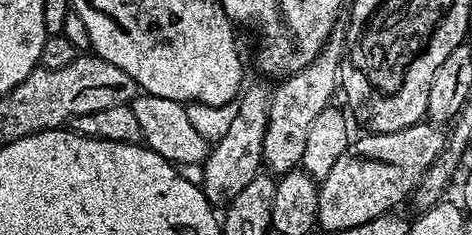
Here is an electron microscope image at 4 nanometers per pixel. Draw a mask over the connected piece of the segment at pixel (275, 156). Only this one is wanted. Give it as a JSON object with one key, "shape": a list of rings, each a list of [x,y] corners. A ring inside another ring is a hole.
{"shape":[[[343,29],[333,30],[332,35],[319,57],[312,65],[302,68],[297,74],[287,75],[284,82],[277,90],[273,89],[268,103],[268,123],[266,124],[266,136],[262,140],[262,152],[264,153],[263,165],[267,167],[273,175],[279,176],[297,169],[302,160],[302,152],[306,152],[306,135],[310,133],[310,123],[318,117],[318,112],[322,112],[333,101],[332,93],[338,90],[338,75],[342,65],[342,59],[346,54],[346,34]]]}

